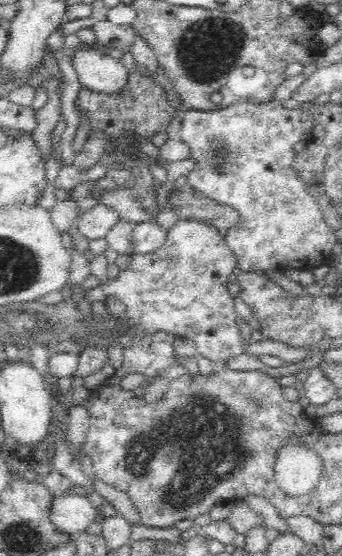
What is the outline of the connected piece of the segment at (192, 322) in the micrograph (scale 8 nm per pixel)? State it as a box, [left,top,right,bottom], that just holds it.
[74,219,245,366]

